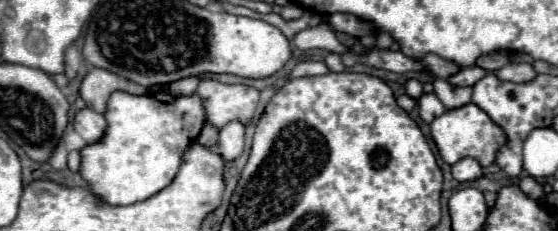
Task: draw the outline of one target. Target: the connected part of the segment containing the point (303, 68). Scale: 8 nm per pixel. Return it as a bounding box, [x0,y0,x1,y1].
[291,61,329,77]

